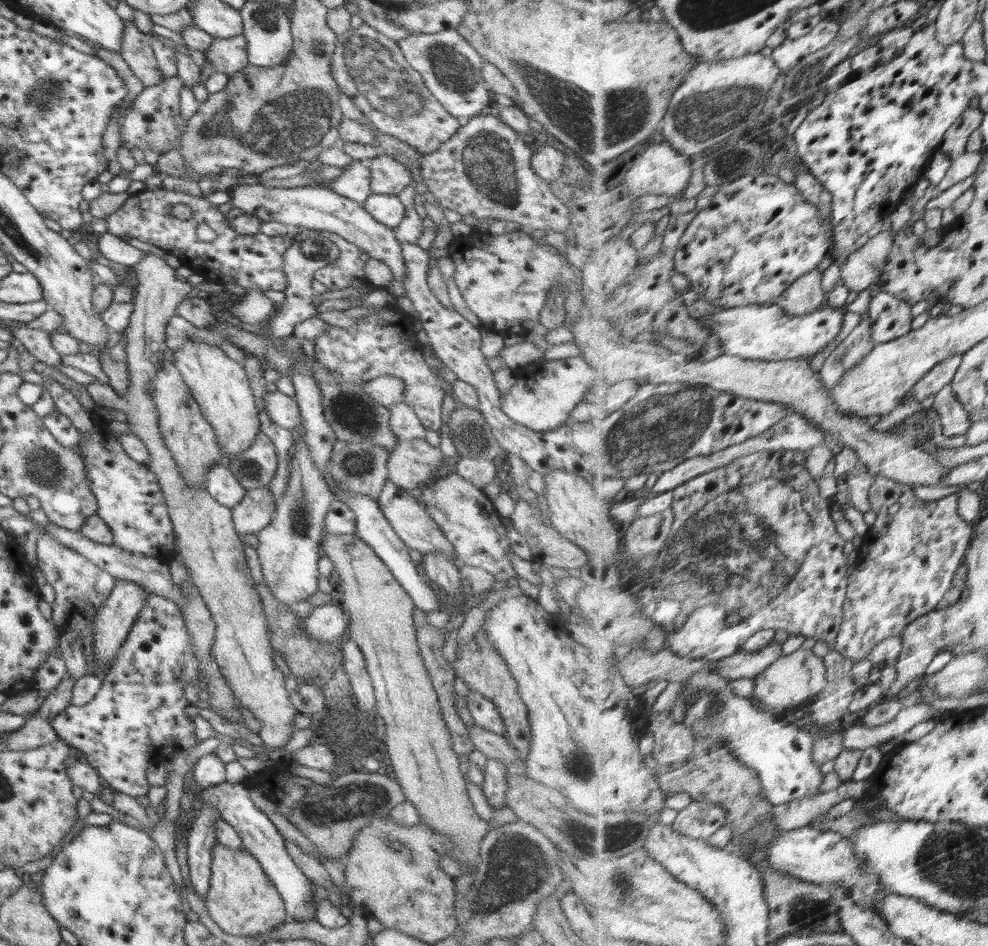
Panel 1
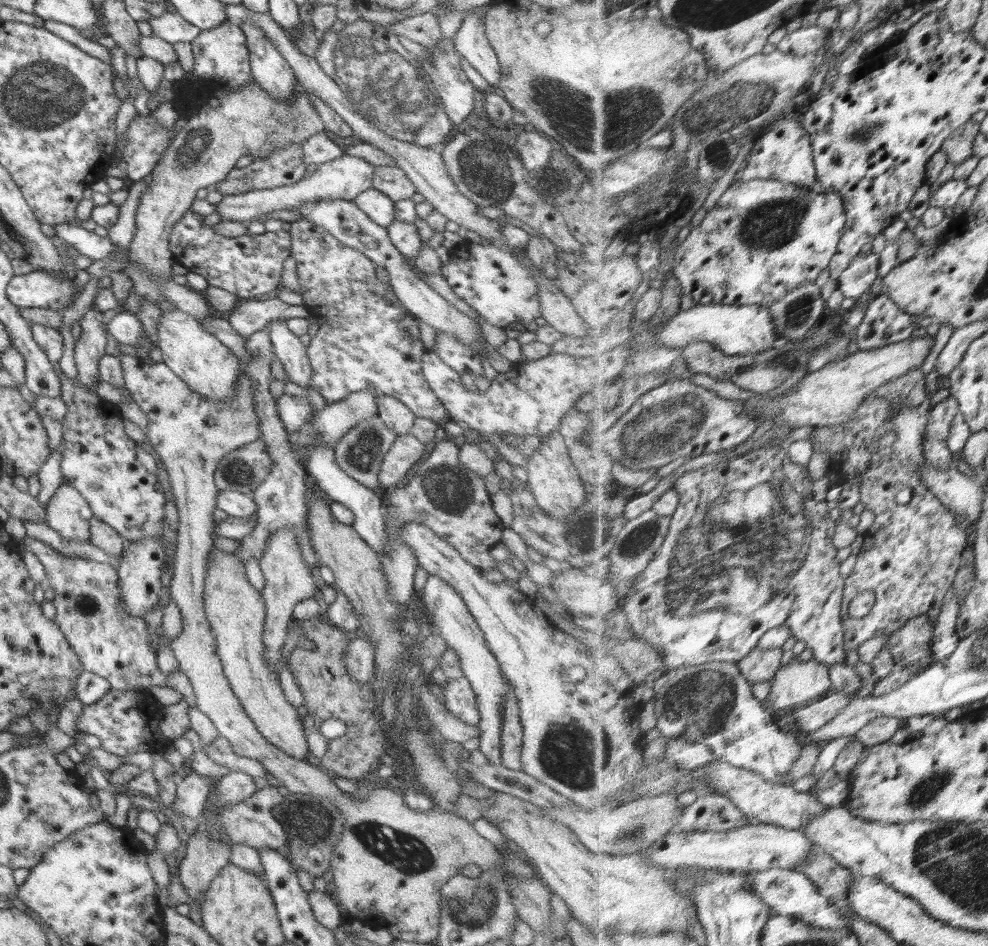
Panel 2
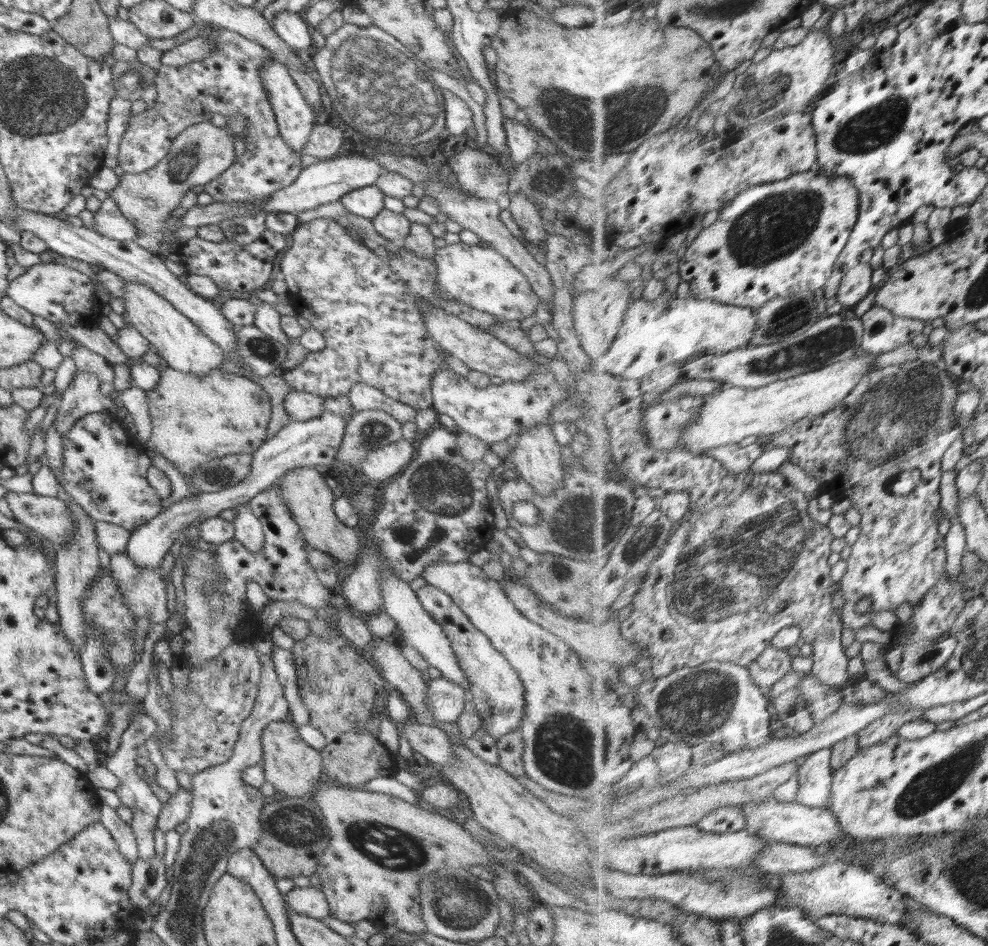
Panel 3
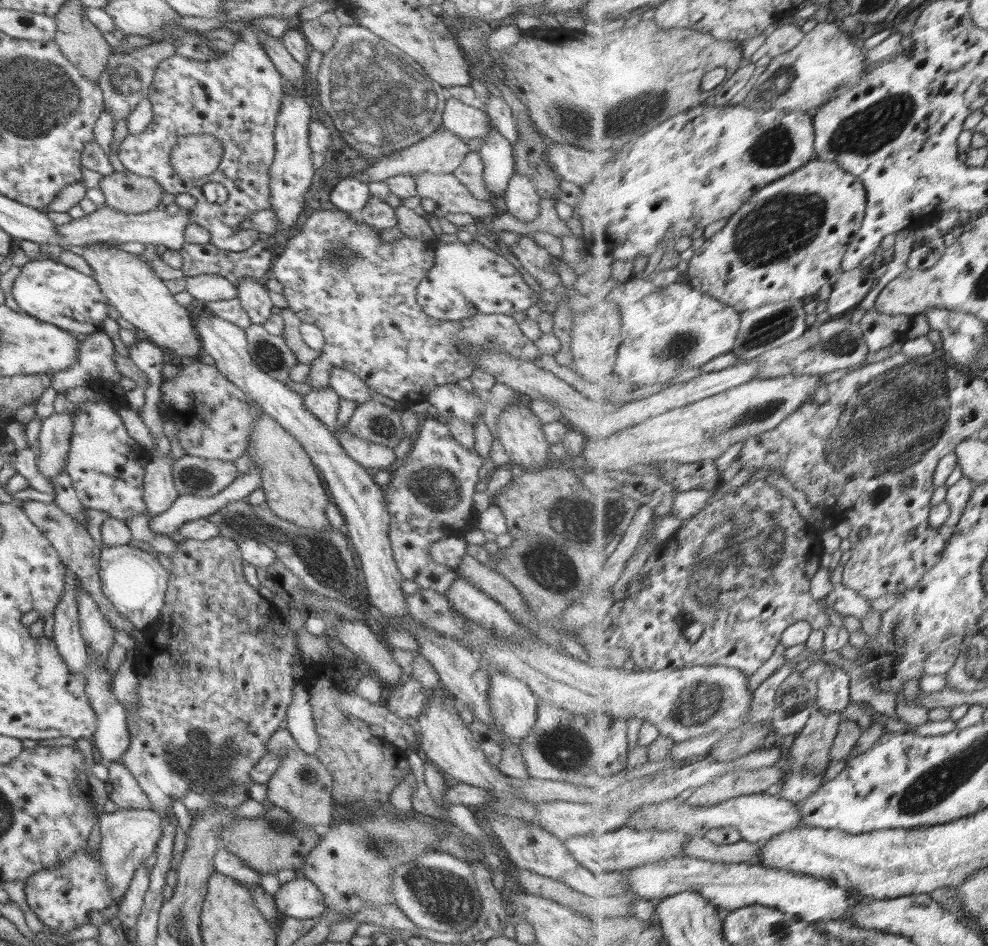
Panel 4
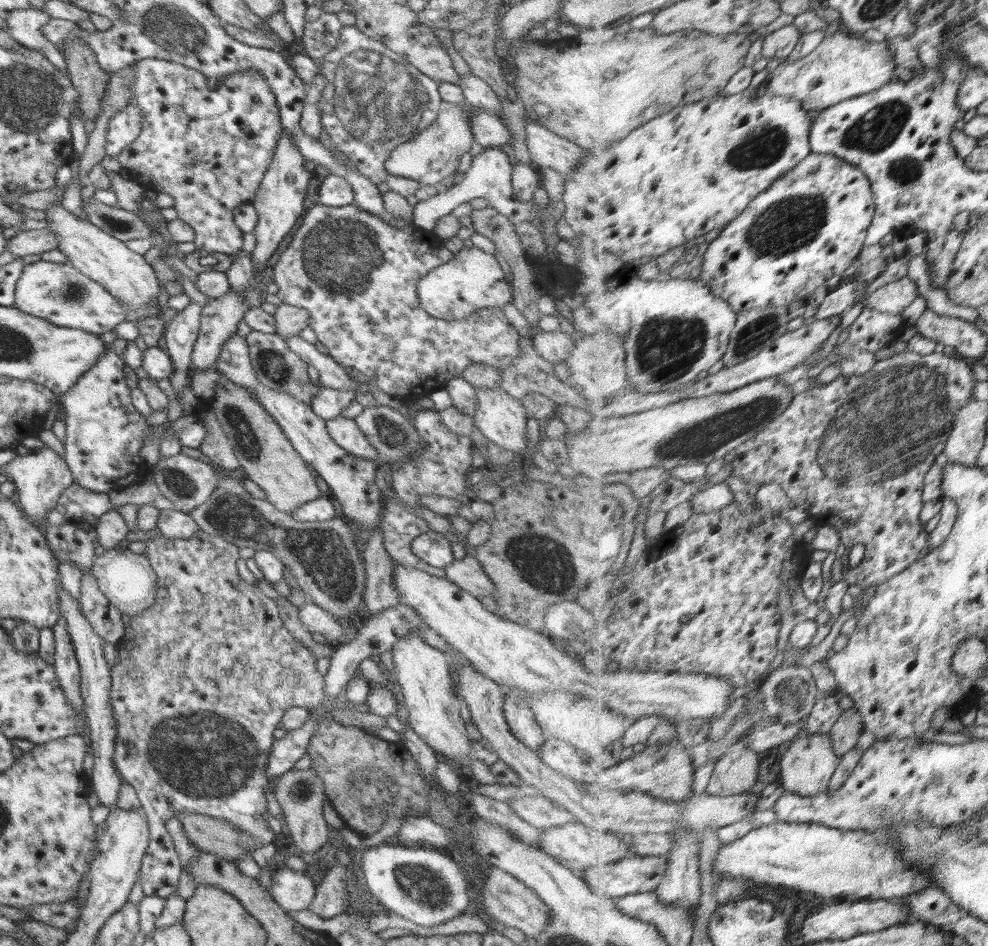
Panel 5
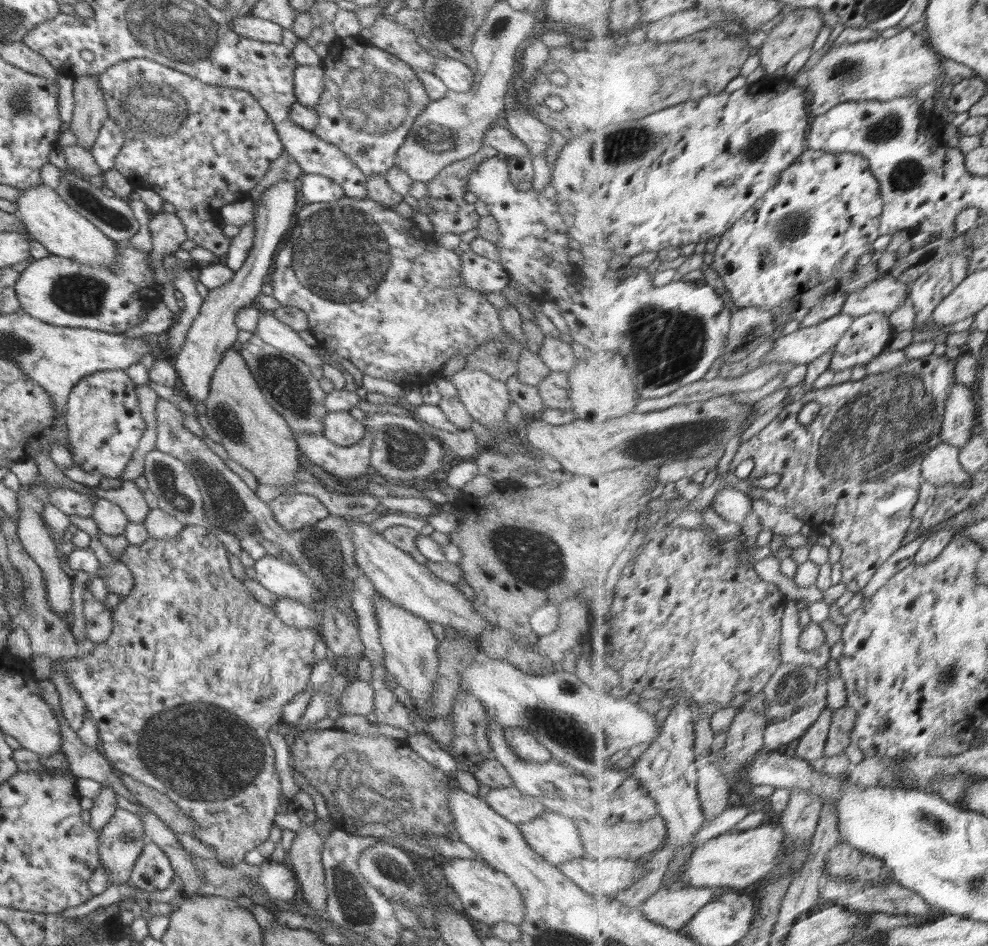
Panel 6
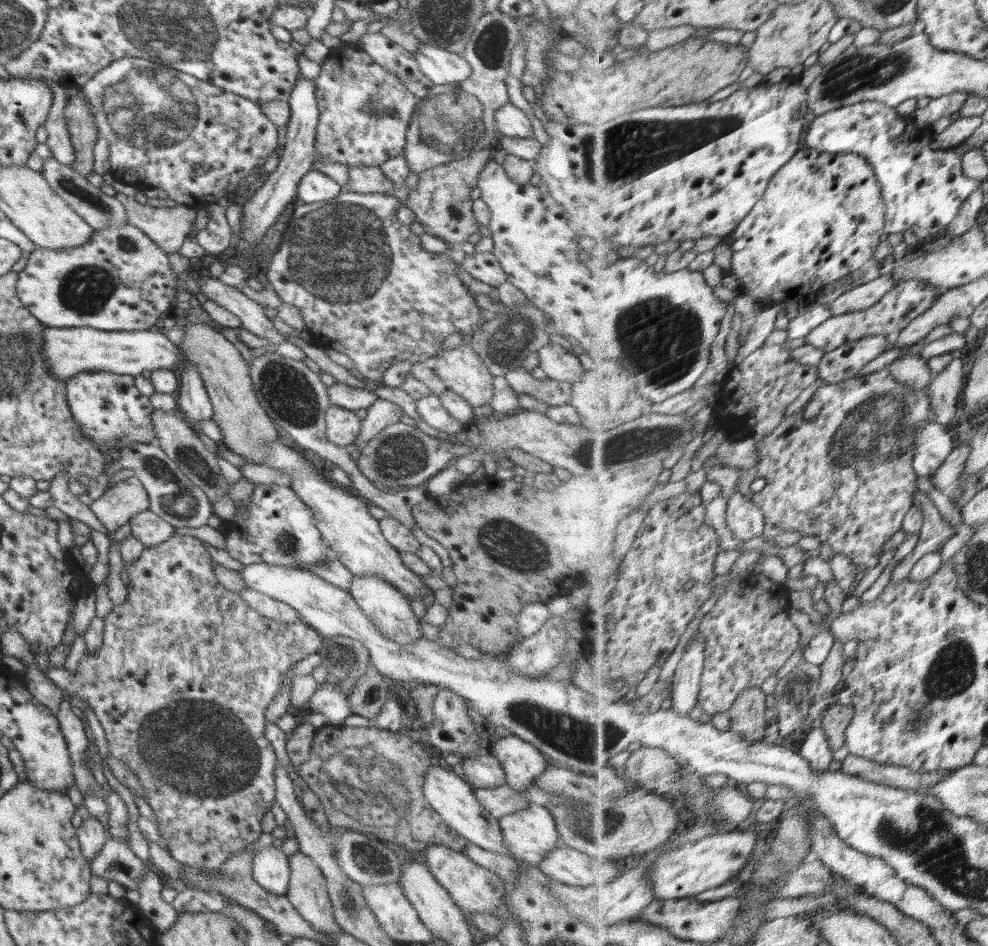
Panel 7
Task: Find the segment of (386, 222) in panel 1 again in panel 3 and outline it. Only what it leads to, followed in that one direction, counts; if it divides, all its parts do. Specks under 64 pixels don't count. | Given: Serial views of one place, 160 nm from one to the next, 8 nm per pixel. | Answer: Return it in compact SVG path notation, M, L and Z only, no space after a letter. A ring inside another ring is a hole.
M376 186L352 190L342 196L340 201L348 212L370 221L384 209L384 195Z

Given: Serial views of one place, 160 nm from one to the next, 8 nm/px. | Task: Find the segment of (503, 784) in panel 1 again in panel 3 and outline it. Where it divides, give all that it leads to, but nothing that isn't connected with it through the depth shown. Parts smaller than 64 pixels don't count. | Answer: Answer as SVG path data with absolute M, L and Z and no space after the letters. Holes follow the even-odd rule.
M426 583L415 593L424 610L442 627L451 642L452 651L456 652L460 669L464 671L464 677L470 683L468 691L474 697L476 712L483 718L481 728L496 741L503 735L519 730L524 720L526 690L512 666L443 590Z

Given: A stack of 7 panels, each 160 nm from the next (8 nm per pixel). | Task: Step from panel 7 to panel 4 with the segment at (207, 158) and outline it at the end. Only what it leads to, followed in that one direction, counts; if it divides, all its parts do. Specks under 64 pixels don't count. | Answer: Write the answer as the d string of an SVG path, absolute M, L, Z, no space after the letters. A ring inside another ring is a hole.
M269 16L258 17L251 22L255 29L246 27L239 32L239 39L234 46L223 55L206 62L191 61L180 55L170 56L162 60L156 67L152 84L149 86L148 98L152 105L153 117L145 132L124 138L118 147L117 155L124 168L140 177L152 178L160 184L163 192L179 195L186 193L196 199L195 206L188 210L190 223L202 226L210 234L210 243L218 250L226 252L243 252L251 248L259 239L256 230L241 230L240 224L246 221L251 213L270 209L270 176L268 169L275 157L276 147L274 129L276 117L281 109L283 97L283 78L276 70L267 52L259 43L257 32L265 32L272 38L281 38L290 27L288 19ZM211 134L221 142L224 154L221 155L218 169L209 176L185 181L172 169L171 150L176 144L177 137ZM209 182L222 184L228 190L228 200L222 205L211 204L206 200L202 187Z

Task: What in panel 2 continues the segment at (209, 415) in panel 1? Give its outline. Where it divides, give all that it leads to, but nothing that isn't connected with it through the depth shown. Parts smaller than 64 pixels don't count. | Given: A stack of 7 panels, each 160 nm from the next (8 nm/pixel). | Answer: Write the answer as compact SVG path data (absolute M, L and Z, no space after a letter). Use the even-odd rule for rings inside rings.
M180 310L162 311L160 319L158 319L158 341L155 346L162 350L162 362L177 374L192 390L198 394L203 394L208 400L227 400L235 394L237 380L241 372L241 363L238 357L234 356L233 352L224 346L210 331L204 329L201 323L192 316L181 312Z

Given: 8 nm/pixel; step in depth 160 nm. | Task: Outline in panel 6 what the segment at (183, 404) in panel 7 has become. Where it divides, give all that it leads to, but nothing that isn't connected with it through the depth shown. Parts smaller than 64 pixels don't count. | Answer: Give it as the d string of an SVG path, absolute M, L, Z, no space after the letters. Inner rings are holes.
M280 181L260 194L260 204L256 208L254 222L254 240L250 253L230 282L214 289L209 289L208 296L203 299L199 314L192 321L182 350L171 363L177 370L180 385L184 394L196 404L196 400L205 402L209 395L210 381L221 358L231 347L237 346L239 329L234 324L236 313L245 307L255 305L257 296L261 293L264 276L272 270L273 260L277 254L278 244L284 234L288 233L294 223L296 210L296 190L293 182Z

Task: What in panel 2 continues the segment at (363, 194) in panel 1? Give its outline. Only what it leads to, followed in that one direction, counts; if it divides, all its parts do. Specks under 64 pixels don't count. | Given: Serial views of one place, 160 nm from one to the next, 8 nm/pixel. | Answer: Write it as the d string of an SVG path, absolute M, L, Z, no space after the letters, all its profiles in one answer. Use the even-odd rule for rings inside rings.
M343 153L340 158L318 165L316 171L309 178L300 180L298 183L280 186L272 189L250 190L246 193L228 195L215 205L220 220L230 220L232 222L249 223L260 218L267 213L278 210L294 210L302 208L310 202L320 202L320 200L342 199L354 201L356 196L372 188L372 178L374 178L375 167L366 162L363 158Z

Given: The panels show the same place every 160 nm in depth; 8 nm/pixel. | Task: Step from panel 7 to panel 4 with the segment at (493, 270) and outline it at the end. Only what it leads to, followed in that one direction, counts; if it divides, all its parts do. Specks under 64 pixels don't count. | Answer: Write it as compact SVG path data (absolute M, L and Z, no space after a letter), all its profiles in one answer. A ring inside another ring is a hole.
M457 241L454 244L435 243L436 258L434 266L418 283L417 302L422 311L431 318L440 321L456 322L476 314L508 314L526 313L528 308L538 303L540 296L522 279L522 275L506 258L489 250L478 241L464 244Z

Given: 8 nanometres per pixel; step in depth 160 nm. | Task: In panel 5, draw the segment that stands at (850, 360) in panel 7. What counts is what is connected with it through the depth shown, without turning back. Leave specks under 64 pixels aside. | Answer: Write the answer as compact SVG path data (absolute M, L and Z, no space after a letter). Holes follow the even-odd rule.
M867 308L851 327L851 332L846 343L852 343L855 347L863 351L878 352L878 350L882 350L882 348L892 347L902 334L904 334L904 330L906 330L907 327L901 314L894 315Z

